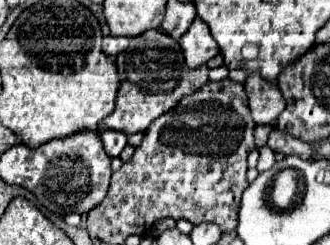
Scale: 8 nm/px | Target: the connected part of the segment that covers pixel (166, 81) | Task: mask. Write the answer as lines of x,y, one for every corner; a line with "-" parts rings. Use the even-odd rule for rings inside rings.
148,30
142,36
130,40
126,52
118,54
116,68
120,74
120,90
116,96
116,108
106,116
104,126
108,130
118,130
124,134
146,132
150,124
174,108
182,96
190,96
198,92
208,82
208,66
188,68
184,64
180,44
160,30

